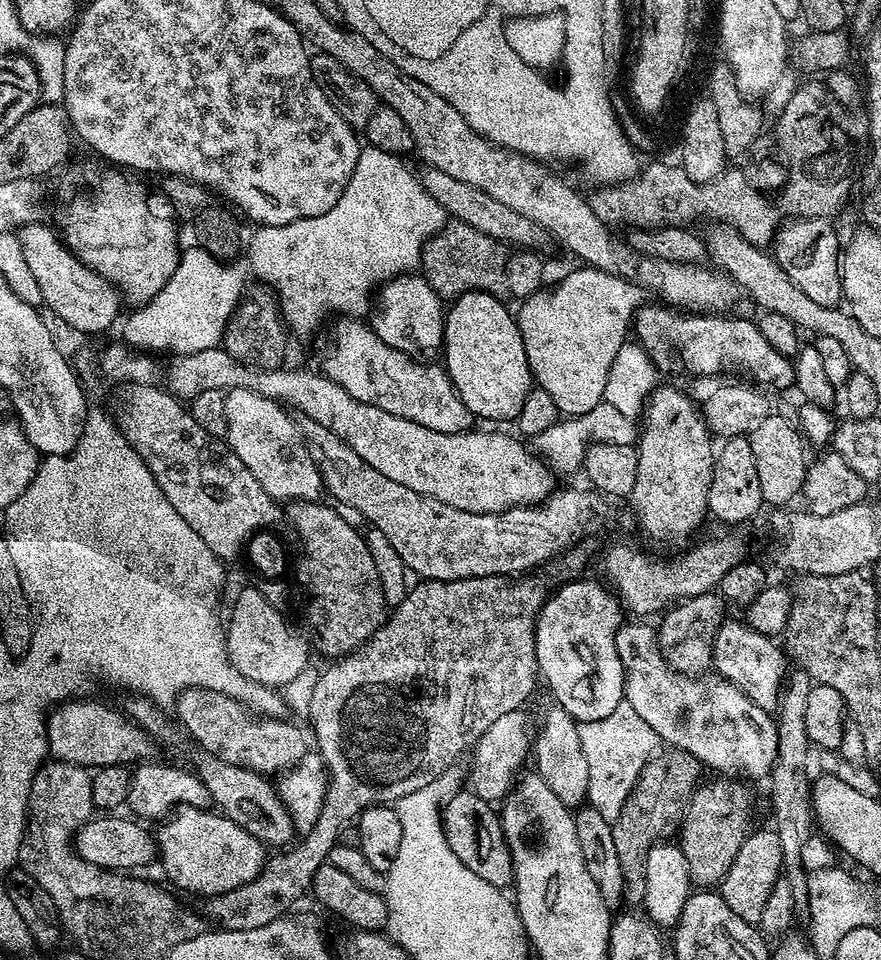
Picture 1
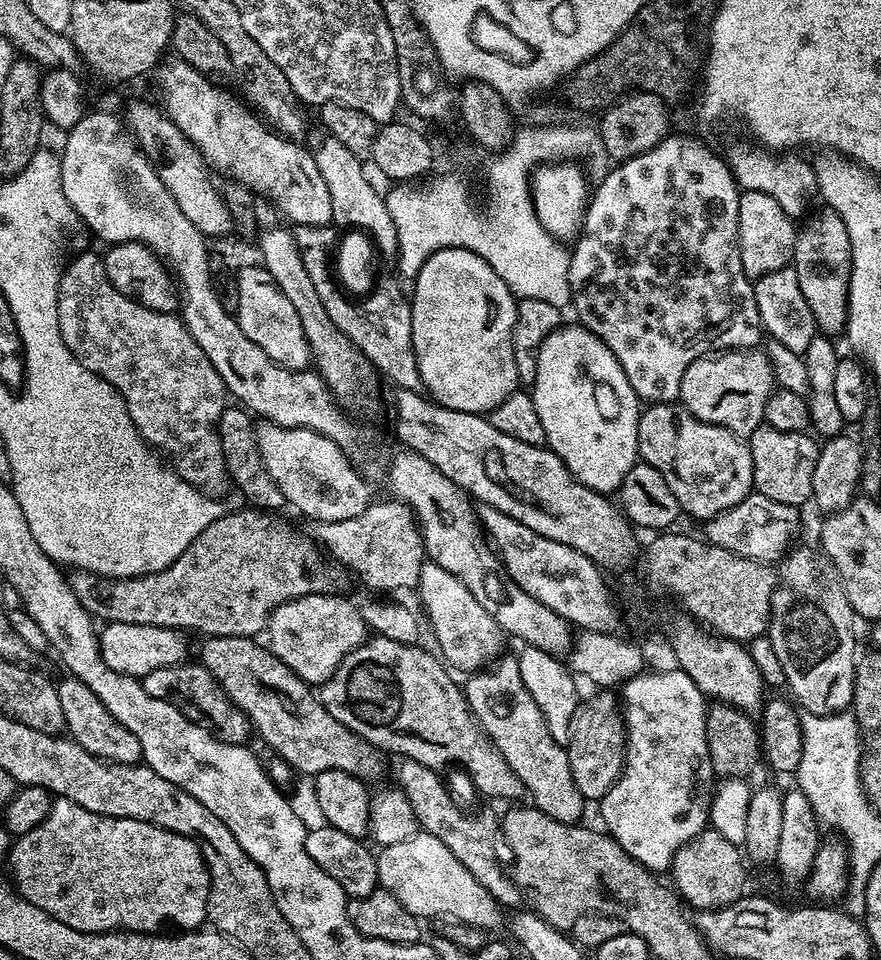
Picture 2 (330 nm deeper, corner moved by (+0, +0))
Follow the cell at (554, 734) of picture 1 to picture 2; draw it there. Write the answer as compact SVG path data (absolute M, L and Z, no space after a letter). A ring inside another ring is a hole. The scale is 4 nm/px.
M426 562L420 567L415 591L420 592L420 604L428 615L432 636L440 647L439 655L449 669L463 674L479 672L481 668L489 667L505 651L506 633L500 629L498 622L494 622L494 618L490 618L490 614L486 614L478 598L474 598L474 594L470 594L470 590L466 590L466 586L462 586L454 574L450 574L450 570L442 570L442 566Z

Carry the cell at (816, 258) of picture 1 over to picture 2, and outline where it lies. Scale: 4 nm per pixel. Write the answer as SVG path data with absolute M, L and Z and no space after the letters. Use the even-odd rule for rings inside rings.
M741 191L738 202L738 246L744 273L755 278L789 267L793 263L797 229L797 221L789 217L770 195Z

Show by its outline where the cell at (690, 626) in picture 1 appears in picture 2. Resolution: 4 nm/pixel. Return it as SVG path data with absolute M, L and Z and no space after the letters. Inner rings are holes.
M600 690L597 693L597 696L592 696L589 700L581 699L577 703L566 745L570 758L570 774L574 774L574 786L578 786L588 802L603 800L624 768L626 729L617 693L612 690Z

